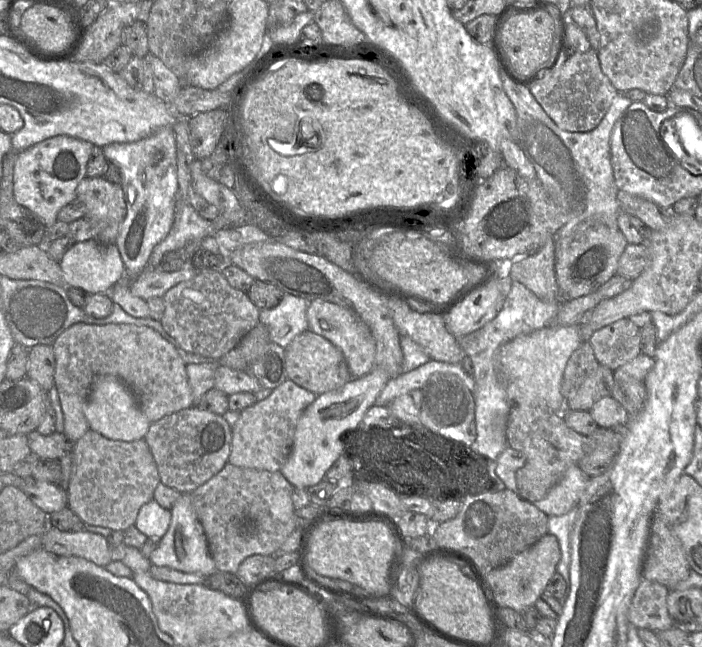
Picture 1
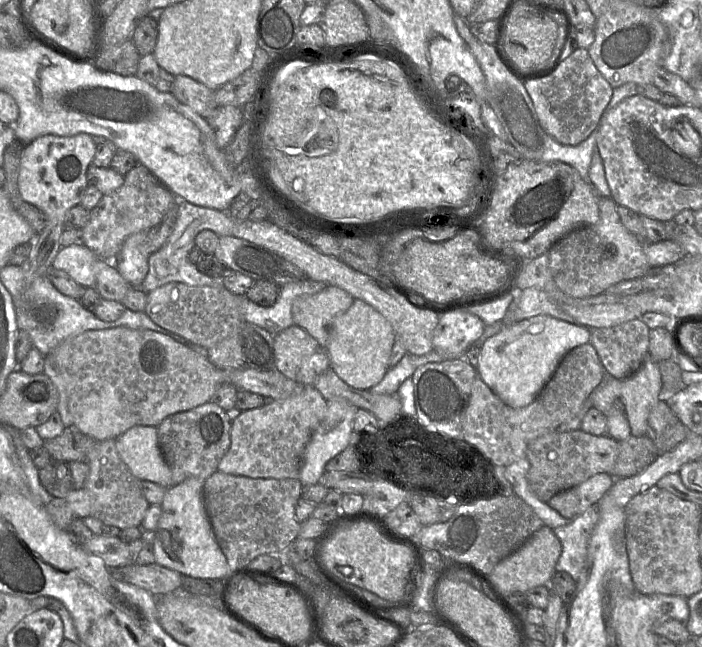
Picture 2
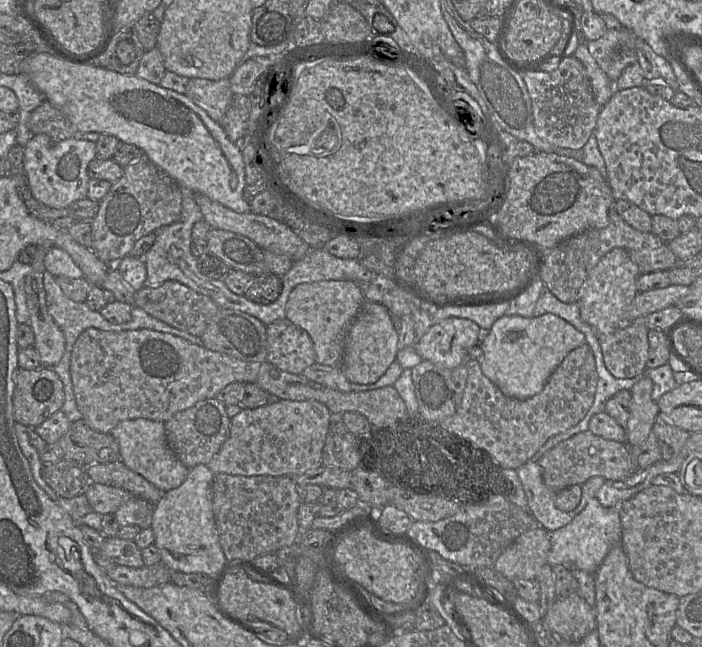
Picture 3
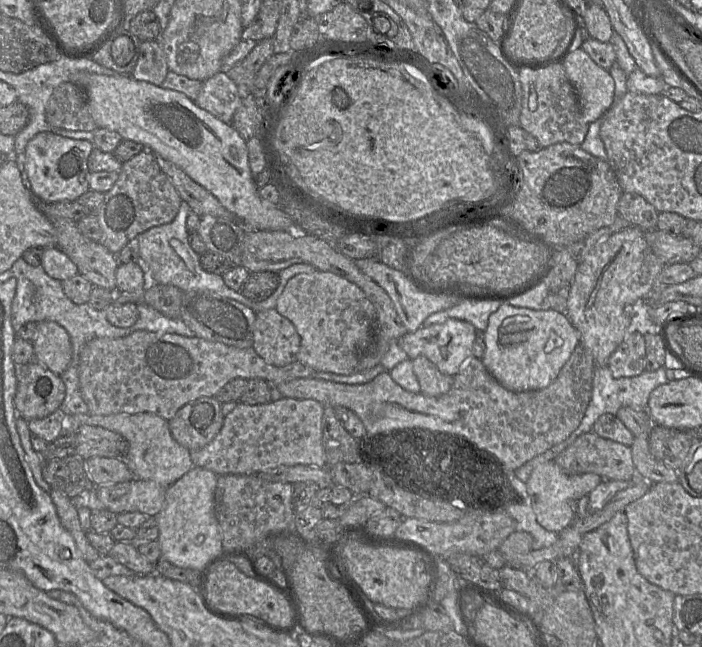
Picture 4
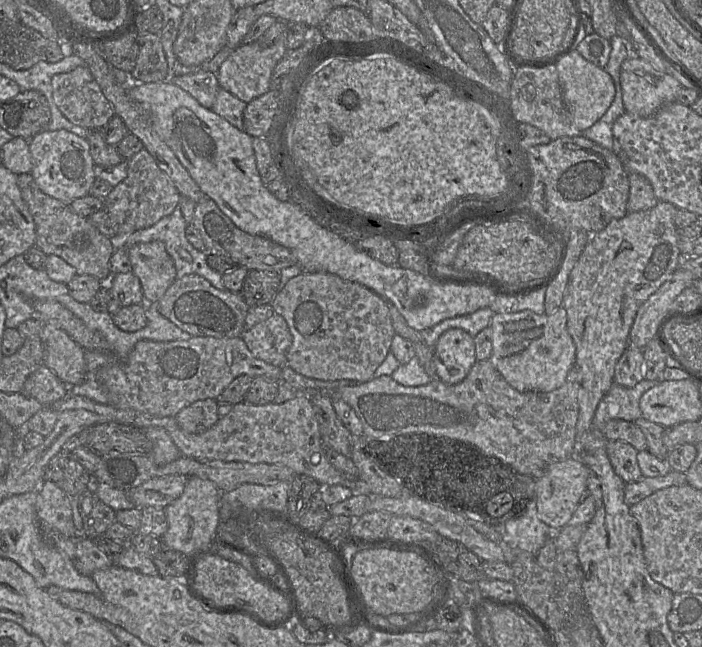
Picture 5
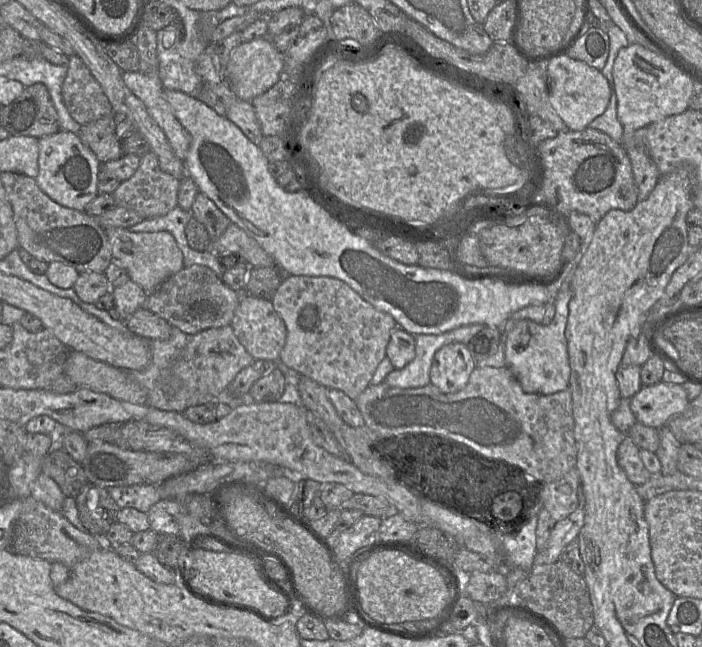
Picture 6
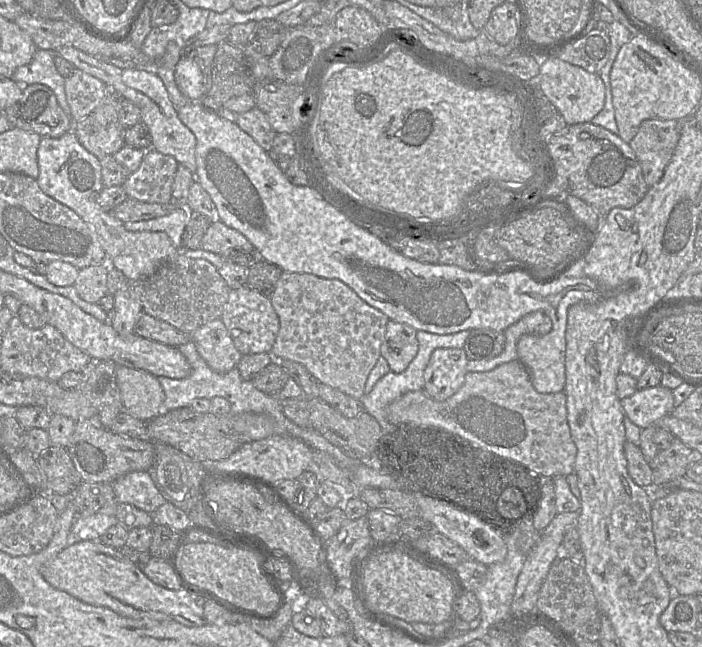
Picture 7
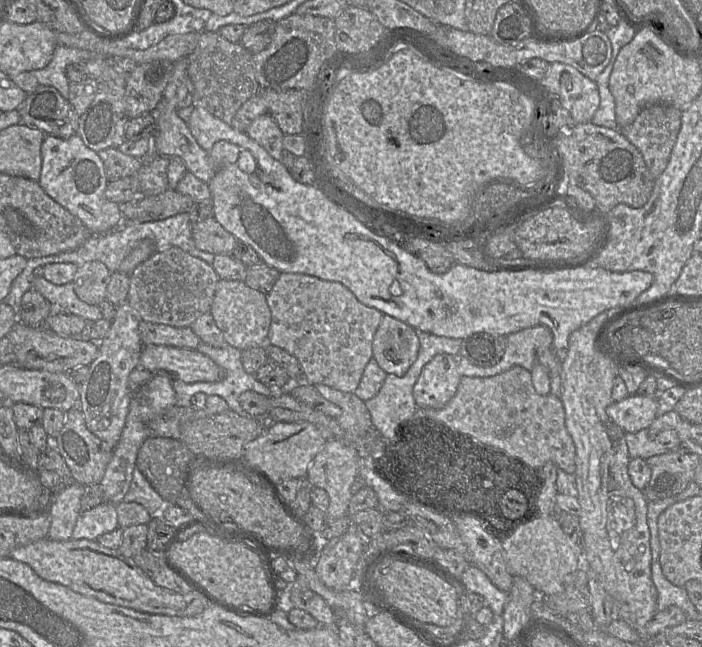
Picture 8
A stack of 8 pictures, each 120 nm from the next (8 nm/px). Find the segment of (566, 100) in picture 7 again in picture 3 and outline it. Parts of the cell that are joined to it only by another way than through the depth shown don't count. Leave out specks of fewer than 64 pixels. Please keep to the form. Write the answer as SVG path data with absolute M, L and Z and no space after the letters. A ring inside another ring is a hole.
M583 39L583 43L579 44L573 56L583 64L590 79L597 103L599 105L605 105L616 91L614 89L615 81L611 81L608 78L595 59L590 55L586 41L587 40Z

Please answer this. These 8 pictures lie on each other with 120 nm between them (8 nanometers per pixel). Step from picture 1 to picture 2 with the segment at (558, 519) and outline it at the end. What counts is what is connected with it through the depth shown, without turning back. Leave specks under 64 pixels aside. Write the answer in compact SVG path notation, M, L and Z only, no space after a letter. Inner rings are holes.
M596 504L570 524L553 529L562 544L555 571L567 572L576 582L587 574L588 544L598 519L599 509Z

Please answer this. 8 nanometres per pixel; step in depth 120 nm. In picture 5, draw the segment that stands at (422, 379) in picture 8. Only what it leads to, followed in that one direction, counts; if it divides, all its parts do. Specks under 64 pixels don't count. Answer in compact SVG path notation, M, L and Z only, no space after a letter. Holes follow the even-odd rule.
M450 328L439 337L434 350L436 377L447 385L460 383L476 362L474 338L461 328Z

